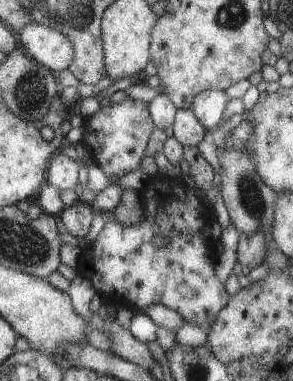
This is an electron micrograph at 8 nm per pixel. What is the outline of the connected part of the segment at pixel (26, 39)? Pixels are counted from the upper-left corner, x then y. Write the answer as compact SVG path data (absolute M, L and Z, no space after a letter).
M34 22L19 30L18 42L22 44L24 52L30 58L35 59L36 62L43 62L43 65L48 67L48 70L53 70L54 73L59 73L62 69L66 69L71 64L72 57L74 57L74 43L67 35L47 26L37 25Z

